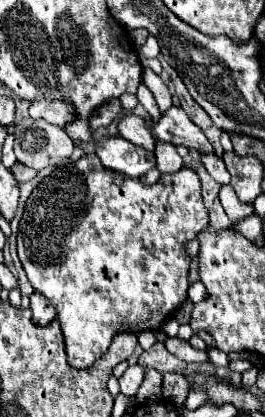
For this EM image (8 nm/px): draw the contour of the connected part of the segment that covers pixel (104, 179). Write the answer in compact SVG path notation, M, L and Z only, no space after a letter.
M85 154L81 156L77 162L67 164L65 168L57 168L51 172L51 176L43 178L37 188L31 192L31 196L27 198L25 204L25 212L23 218L19 222L19 234L17 234L17 252L21 258L21 264L27 272L27 278L31 282L31 286L43 294L57 310L57 322L61 324L63 330L63 338L65 338L65 352L67 352L67 362L73 368L89 368L95 360L99 360L99 356L103 356L103 352L109 348L111 340L115 334L119 332L129 332L129 334L141 334L141 332L157 332L163 330L163 322L169 320L177 308L187 300L187 288L189 288L189 266L191 266L191 256L185 250L185 244L189 240L193 240L205 226L209 224L209 216L207 210L203 206L203 198L201 198L201 180L199 176L183 166L179 172L175 174L161 174L159 182L153 186L143 186L137 178L129 178L123 176L119 172L111 172L105 170L103 164L99 164L99 158L95 158L95 154Z

